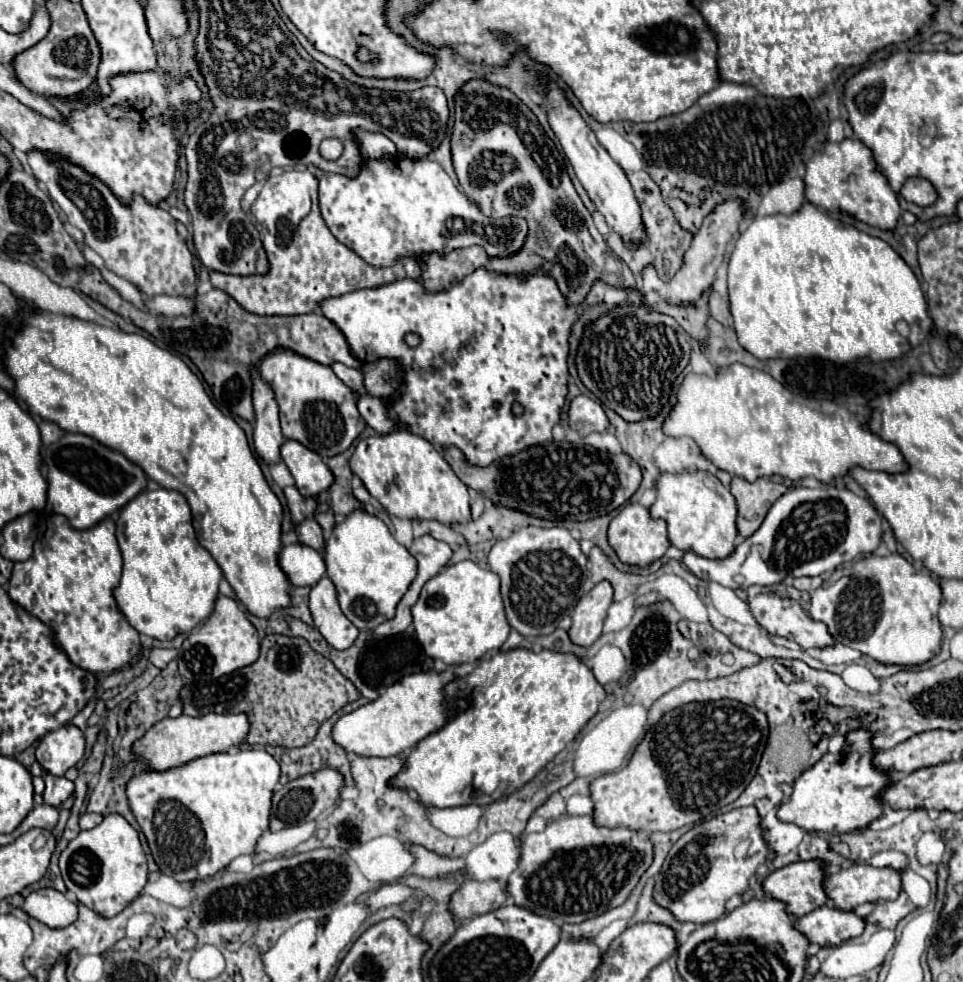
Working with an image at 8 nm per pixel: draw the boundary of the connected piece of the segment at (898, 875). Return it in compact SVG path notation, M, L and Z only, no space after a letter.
M853 864L847 870L839 870L837 874L829 874L823 882L823 888L831 900L835 900L837 908L853 910L863 902L881 902L881 900L895 900L901 894L901 880L903 872L893 868L875 868L867 864Z

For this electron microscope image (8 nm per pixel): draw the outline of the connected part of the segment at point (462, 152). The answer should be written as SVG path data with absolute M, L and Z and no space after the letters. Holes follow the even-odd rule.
M473 78L455 94L454 109L451 153L463 192L477 202L489 218L525 218L529 232L523 248L509 258L491 258L481 246L421 256L419 264L425 290L443 290L479 266L505 274L523 274L525 270L535 272L543 268L557 280L569 302L583 302L595 278L617 284L617 288L635 284L629 266L613 254L605 238L593 228L591 214L571 184L561 152L545 134L535 114L509 88ZM557 262L559 272L551 272L557 268Z

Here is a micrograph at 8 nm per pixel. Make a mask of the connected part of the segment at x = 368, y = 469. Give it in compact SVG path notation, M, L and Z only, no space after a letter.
M407 430L361 440L349 460L349 468L361 478L369 494L379 500L389 516L437 520L443 524L471 518L467 486L455 476L443 454L431 442Z

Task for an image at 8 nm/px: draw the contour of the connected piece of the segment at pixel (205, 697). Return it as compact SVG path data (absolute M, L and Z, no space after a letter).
M269 634L261 640L261 654L257 662L235 670L233 674L221 676L215 682L195 686L185 684L179 692L183 714L239 714L245 712L249 718L247 744L271 744L283 748L297 748L309 744L319 726L329 720L345 704L359 700L359 690L345 678L335 664L311 650L303 638L287 638Z

